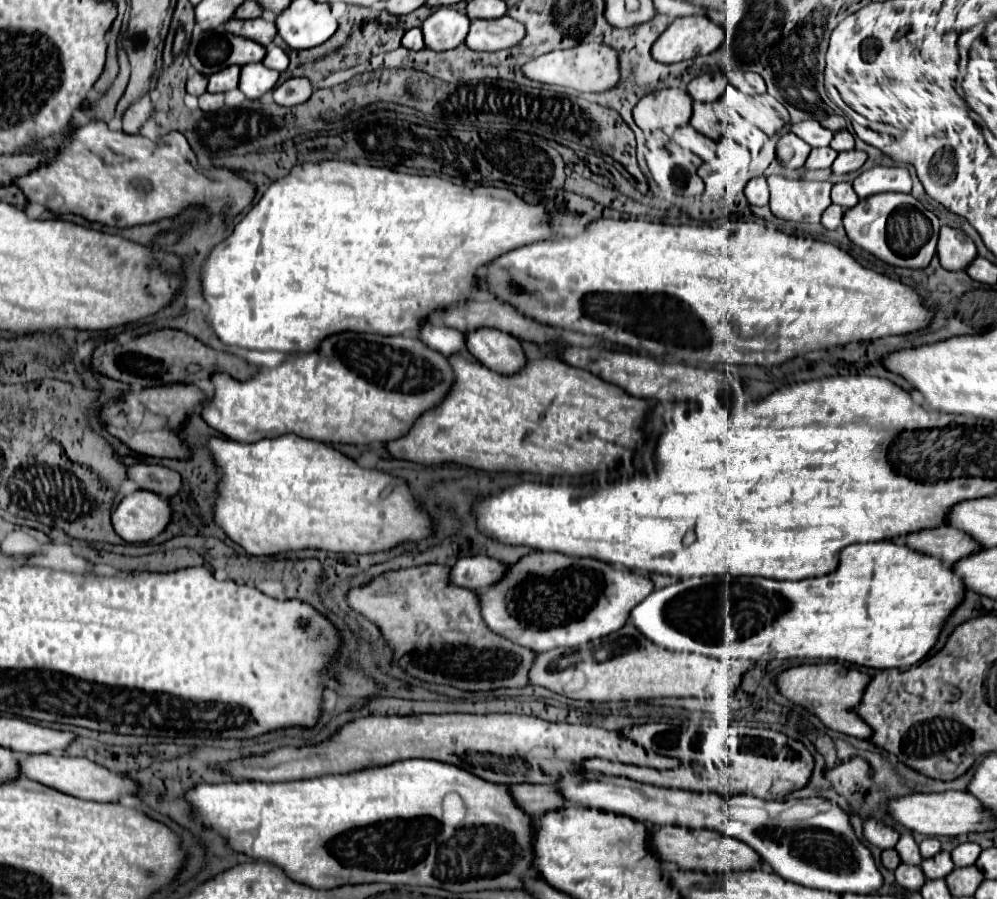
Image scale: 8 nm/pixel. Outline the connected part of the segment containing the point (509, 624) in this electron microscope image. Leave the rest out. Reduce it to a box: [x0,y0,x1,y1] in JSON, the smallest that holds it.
[479,553,653,653]

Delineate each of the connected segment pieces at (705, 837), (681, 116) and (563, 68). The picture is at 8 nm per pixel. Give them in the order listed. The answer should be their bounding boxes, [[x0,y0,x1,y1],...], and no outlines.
[[651,827,761,873],[633,89,693,135],[523,43,621,93]]

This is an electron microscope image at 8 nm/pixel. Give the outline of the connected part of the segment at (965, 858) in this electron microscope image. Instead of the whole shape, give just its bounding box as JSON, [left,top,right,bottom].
[951,843,981,867]

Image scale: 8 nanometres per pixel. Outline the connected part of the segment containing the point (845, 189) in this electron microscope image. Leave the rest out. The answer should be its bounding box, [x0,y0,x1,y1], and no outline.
[831,183,859,209]

